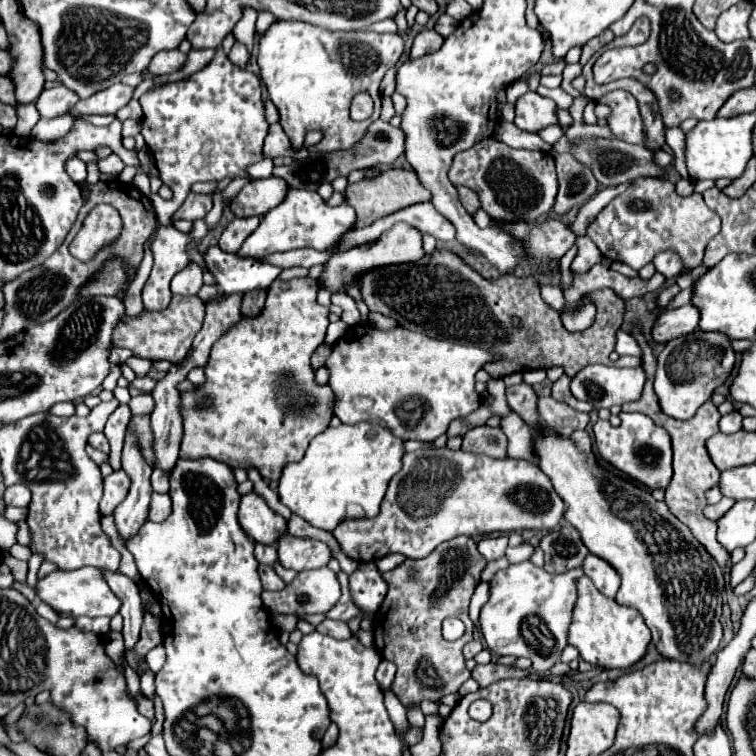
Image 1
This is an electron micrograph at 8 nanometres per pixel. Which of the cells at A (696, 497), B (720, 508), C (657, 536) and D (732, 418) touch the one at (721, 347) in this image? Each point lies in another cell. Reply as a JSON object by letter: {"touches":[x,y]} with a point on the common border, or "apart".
{"A":{"touches":[665,413]},"B":"apart","C":"apart","D":"apart"}

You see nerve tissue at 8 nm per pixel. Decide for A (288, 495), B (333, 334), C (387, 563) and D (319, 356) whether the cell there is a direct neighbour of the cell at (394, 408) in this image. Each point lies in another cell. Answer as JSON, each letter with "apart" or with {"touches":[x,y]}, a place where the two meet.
{"A":{"touches":[375,423]},"B":{"touches":[341,337]},"C":"apart","D":{"touches":[329,355]}}

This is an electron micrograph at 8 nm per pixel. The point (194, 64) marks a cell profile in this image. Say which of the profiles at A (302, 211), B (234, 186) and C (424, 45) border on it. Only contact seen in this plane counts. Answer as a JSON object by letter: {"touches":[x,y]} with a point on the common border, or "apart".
{"A":"apart","B":"apart","C":"apart"}

